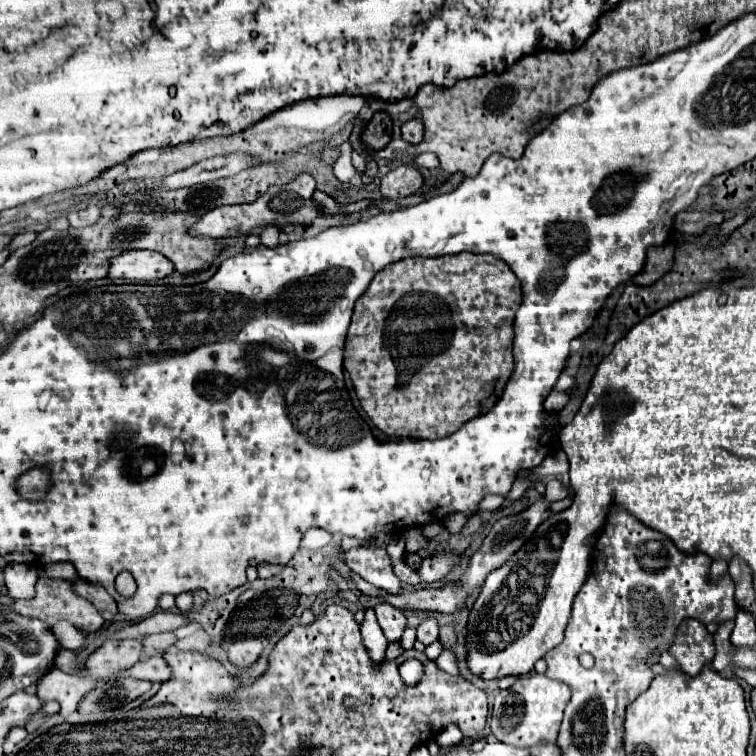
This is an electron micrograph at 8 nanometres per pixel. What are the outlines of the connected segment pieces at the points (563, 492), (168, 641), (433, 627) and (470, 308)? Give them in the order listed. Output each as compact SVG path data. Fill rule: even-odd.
M552 479L552 481L546 485L546 501L560 501L560 499L568 497L568 493L570 493L570 487L564 485L562 481Z
M156 633L156 635L148 635L142 639L144 645L144 655L146 657L154 657L154 655L162 655L168 647L172 647L176 643L176 635L174 633Z
M428 617L426 621L422 621L422 625L418 627L418 641L424 643L424 645L430 645L438 639L438 623Z
M456 253L456 255L444 255L444 257L412 257L396 261L388 267L384 267L370 283L366 293L356 301L352 323L348 327L346 335L346 347L344 347L344 369L350 373L350 379L354 383L356 395L360 399L362 409L368 413L372 423L390 437L400 439L440 439L456 429L460 429L466 421L488 413L498 399L502 397L502 391L514 371L514 359L512 359L512 341L514 341L514 315L518 309L518 303L522 301L520 281L512 273L512 269L500 261L494 255L478 255L478 253Z

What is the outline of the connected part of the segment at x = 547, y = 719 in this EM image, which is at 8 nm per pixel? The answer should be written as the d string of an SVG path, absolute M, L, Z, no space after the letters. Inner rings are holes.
M546 675L520 677L510 689L500 691L494 699L490 729L492 735L512 747L534 747L536 743L556 743L564 707L570 699L570 687L552 681Z

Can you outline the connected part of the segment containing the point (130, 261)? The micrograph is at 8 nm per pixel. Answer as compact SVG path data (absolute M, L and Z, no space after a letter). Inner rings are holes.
M126 251L110 263L110 279L152 281L174 273L174 263L156 251Z

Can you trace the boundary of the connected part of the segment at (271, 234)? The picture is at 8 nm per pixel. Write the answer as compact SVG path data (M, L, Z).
M266 227L266 231L260 235L262 239L262 245L266 247L278 247L278 235L280 235L280 229L278 227Z

